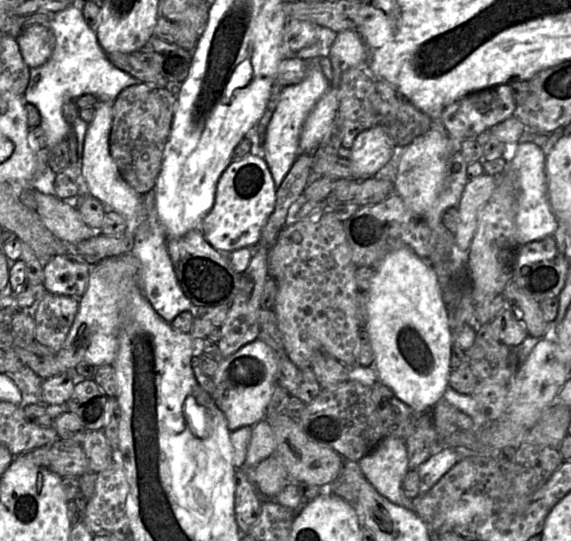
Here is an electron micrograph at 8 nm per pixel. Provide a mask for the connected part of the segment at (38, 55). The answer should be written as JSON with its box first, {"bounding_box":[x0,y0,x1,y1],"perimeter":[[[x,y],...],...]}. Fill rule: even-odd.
{"bounding_box":[17,24,54,69],"perimeter":[[[32,24],[25,27],[17,41],[22,57],[30,69],[43,65],[52,55],[54,42],[47,25]]]}

